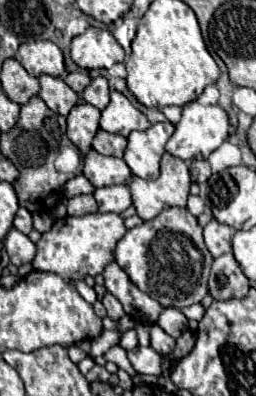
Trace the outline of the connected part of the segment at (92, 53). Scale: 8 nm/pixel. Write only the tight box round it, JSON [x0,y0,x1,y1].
[70,28,124,70]

